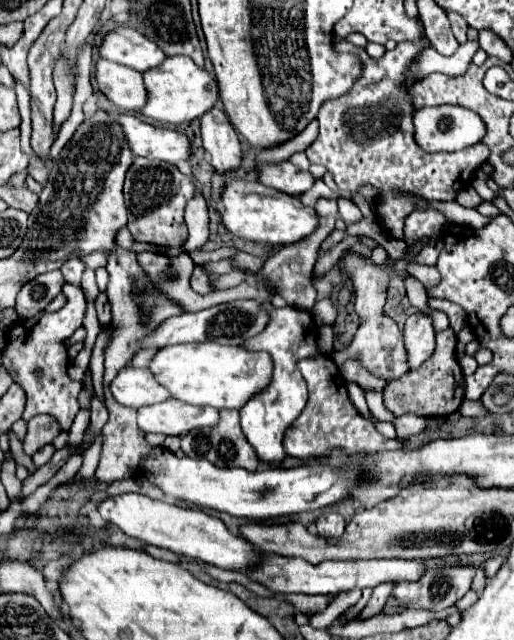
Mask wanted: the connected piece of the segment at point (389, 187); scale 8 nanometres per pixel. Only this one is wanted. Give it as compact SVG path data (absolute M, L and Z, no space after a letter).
M346 39L334 43L334 49L356 53L364 63L364 73L358 79L358 83L354 83L354 91L350 91L350 95L342 95L342 99L332 99L322 105L318 113L320 135L306 149L306 155L310 163L320 163L328 171L332 171L334 181L338 189L342 191L356 191L364 185L372 185L378 191L376 201L374 201L376 219L380 227L384 229L384 233L400 241L404 239L404 221L416 209L416 203L418 201L428 201L428 203L430 201L454 201L458 191L470 183L472 173L487 162L490 151L484 144L478 143L478 145L472 145L456 153L426 153L414 141L414 123L412 123L414 103L410 103L412 97L408 93L408 87L412 85L412 77L408 69L410 69L410 63L418 59L418 55L424 49L428 49L426 41L418 39L418 41L398 43L396 49L386 51L380 59L372 59L364 47L356 47L348 43Z

